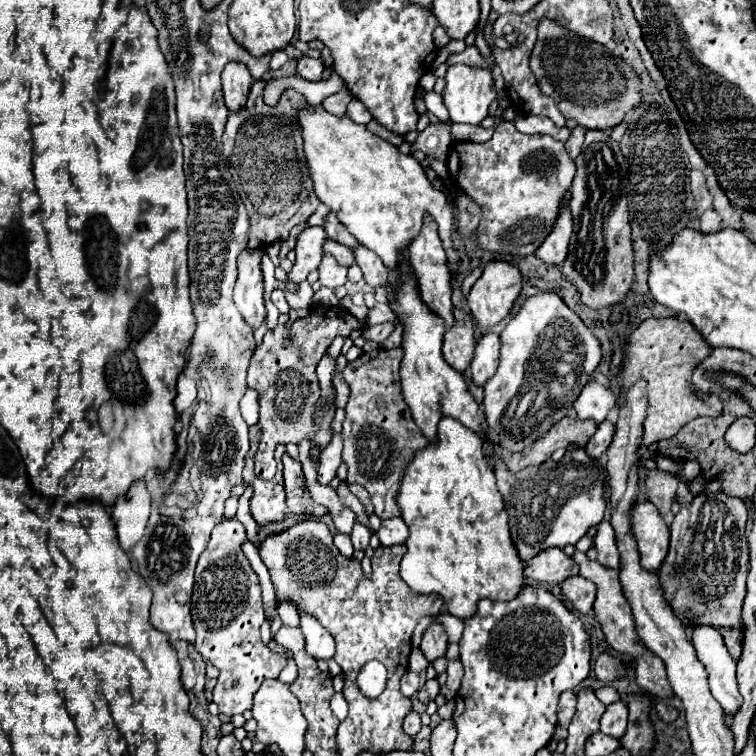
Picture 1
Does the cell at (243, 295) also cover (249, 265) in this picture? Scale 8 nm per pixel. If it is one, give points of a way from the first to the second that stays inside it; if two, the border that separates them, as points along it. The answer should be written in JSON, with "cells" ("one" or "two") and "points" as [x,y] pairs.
{"cells":"one","points":[[244,281]]}

